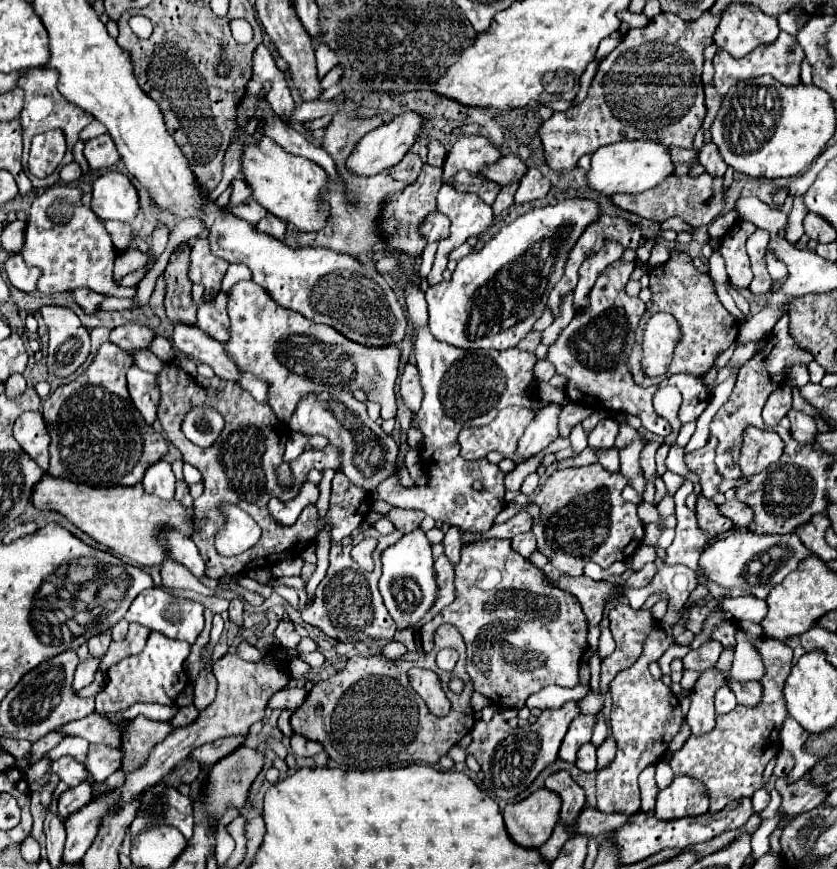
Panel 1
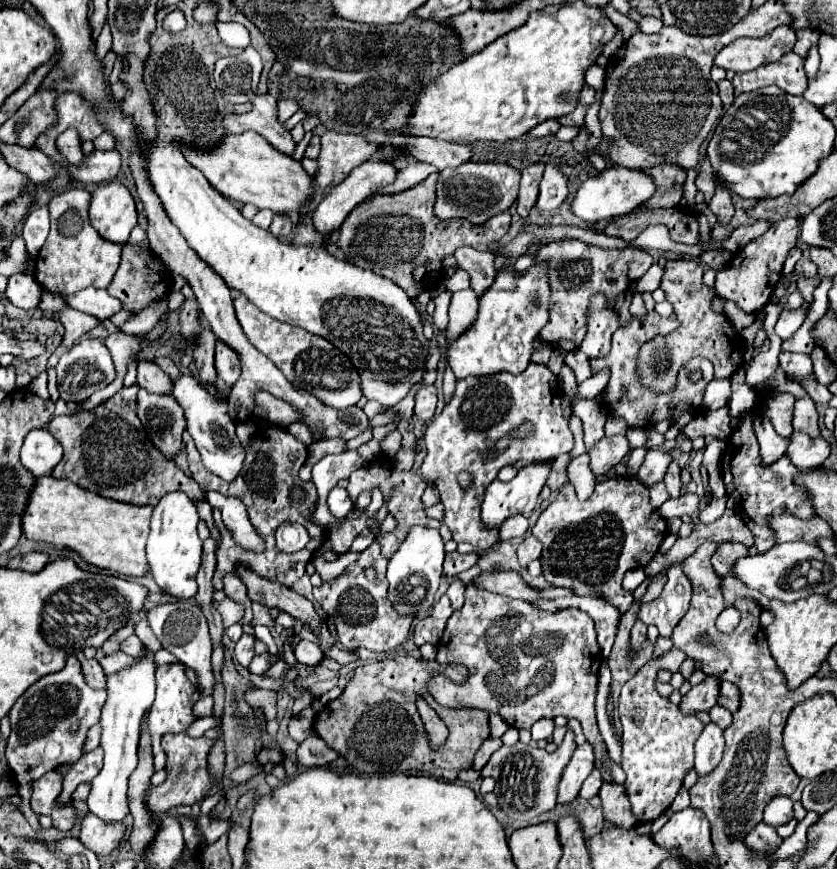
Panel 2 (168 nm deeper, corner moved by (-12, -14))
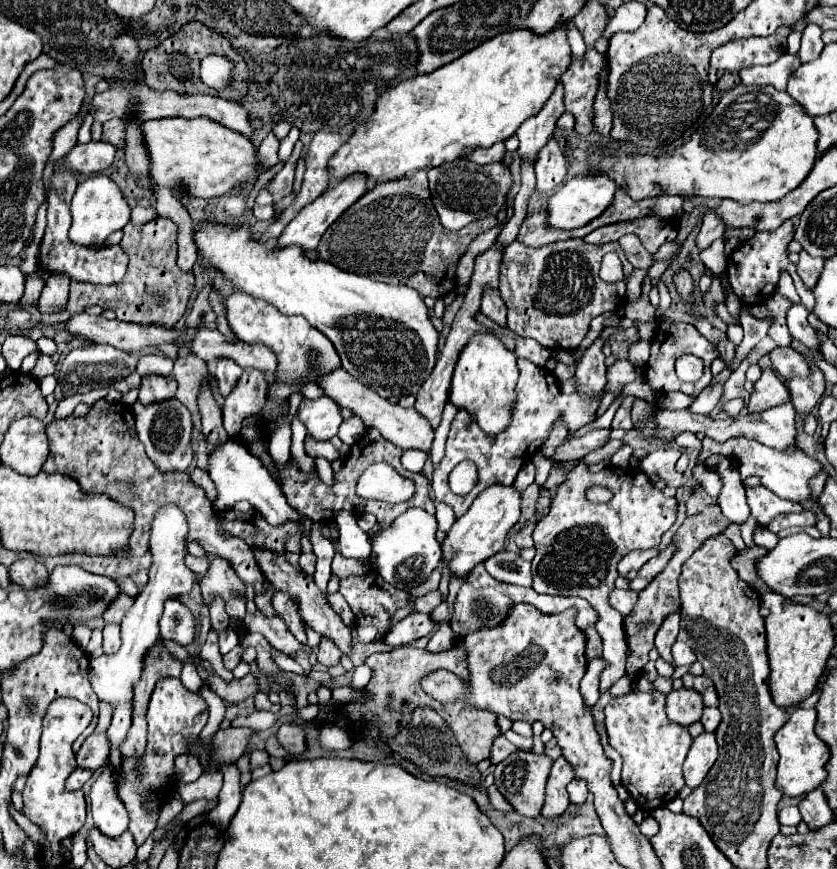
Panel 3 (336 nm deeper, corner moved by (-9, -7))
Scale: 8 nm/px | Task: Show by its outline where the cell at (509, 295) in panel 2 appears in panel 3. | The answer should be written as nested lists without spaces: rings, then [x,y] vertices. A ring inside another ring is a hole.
[[[476,332],[470,338],[470,342],[462,348],[458,362],[454,366],[450,400],[456,408],[466,408],[468,412],[472,412],[472,418],[478,420],[484,432],[496,434],[508,426],[510,412],[512,412],[512,400],[516,400],[514,398],[516,380],[518,380],[516,354],[508,350],[498,336],[490,332],[486,334]]]

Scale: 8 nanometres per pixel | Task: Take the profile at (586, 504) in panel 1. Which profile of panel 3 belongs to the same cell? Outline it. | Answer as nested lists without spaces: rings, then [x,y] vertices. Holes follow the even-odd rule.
[[[578,464],[562,482],[556,490],[556,496],[552,498],[550,512],[536,522],[534,528],[534,546],[536,546],[536,556],[532,560],[532,576],[534,584],[532,588],[540,594],[560,594],[560,596],[580,596],[586,598],[598,612],[598,634],[602,636],[604,644],[604,658],[608,666],[604,668],[600,676],[600,692],[608,690],[616,680],[620,680],[626,674],[626,642],[624,642],[624,630],[622,630],[622,616],[618,610],[614,610],[608,604],[608,596],[614,590],[614,580],[618,578],[618,562],[630,552],[630,550],[646,550],[646,548],[656,548],[660,544],[662,534],[674,524],[676,520],[676,500],[666,498],[662,492],[658,492],[648,476],[640,472],[640,468],[616,468],[616,466],[606,466],[600,472],[592,474],[584,470],[584,464]],[[590,486],[604,486],[612,492],[612,498],[604,504],[592,504],[586,498],[586,490]]]

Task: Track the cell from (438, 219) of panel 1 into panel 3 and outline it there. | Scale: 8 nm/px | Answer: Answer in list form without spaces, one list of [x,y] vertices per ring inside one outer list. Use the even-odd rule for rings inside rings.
[[[488,286],[484,288],[480,310],[484,316],[492,318],[500,326],[506,326],[506,304],[504,304],[498,288],[488,288]]]

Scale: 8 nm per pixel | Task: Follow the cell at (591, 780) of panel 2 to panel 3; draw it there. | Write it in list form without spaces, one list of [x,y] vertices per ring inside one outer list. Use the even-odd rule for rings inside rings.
[[[574,778],[570,784],[568,784],[568,792],[570,792],[570,802],[572,804],[584,804],[586,798],[588,798],[588,786],[584,780],[578,780]]]

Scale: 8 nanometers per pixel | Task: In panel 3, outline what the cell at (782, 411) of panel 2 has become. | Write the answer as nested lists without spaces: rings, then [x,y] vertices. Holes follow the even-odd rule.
[[[764,368],[760,380],[754,384],[754,392],[748,402],[748,414],[758,414],[768,408],[786,404],[790,400],[788,386],[770,370]]]

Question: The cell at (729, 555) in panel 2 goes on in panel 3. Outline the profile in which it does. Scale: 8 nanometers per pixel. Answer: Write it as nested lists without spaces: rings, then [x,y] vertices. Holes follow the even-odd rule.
[[[752,546],[752,548],[744,548],[744,550],[740,550],[740,552],[736,552],[732,558],[730,558],[730,566],[738,572],[738,576],[746,582],[746,584],[750,584],[752,588],[758,584],[758,576],[756,576],[756,572],[754,572],[754,568],[752,568],[752,564],[756,562],[756,558],[760,558],[760,556],[764,556],[764,548],[762,546]]]

